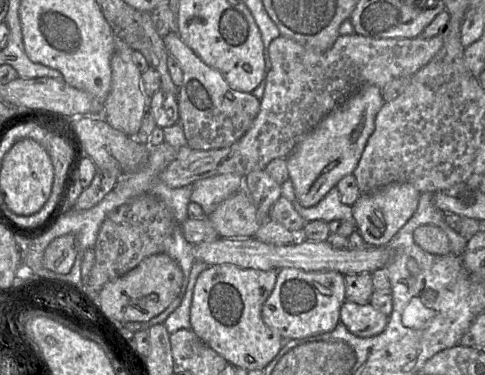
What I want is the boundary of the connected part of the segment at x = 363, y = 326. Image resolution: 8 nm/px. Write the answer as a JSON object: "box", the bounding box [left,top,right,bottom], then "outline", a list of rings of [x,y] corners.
{"box":[340,300,389,337],"outline":[[[345,300],[340,309],[340,321],[358,337],[372,337],[384,331],[389,316],[375,309],[370,303],[357,304]]]}

